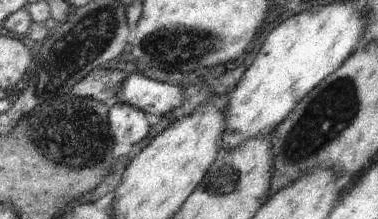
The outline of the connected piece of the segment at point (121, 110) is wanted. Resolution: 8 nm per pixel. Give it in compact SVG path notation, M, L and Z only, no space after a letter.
M124 102L111 104L109 120L116 144L136 144L152 132L146 112Z

